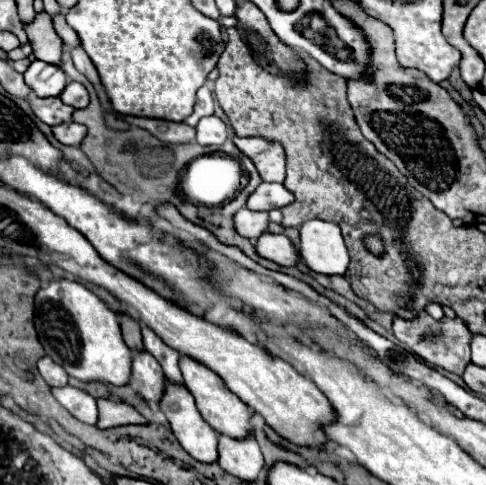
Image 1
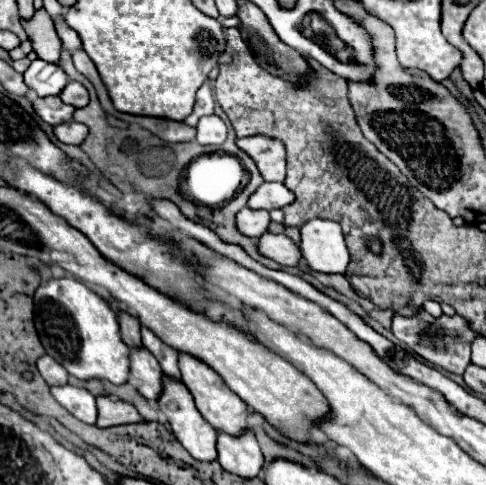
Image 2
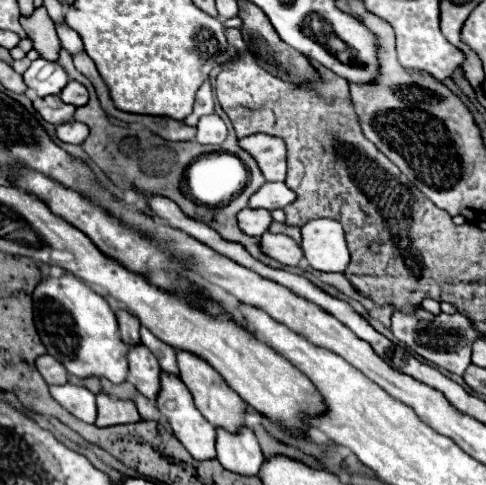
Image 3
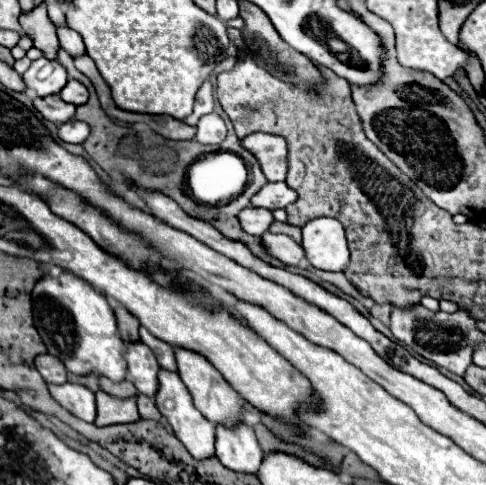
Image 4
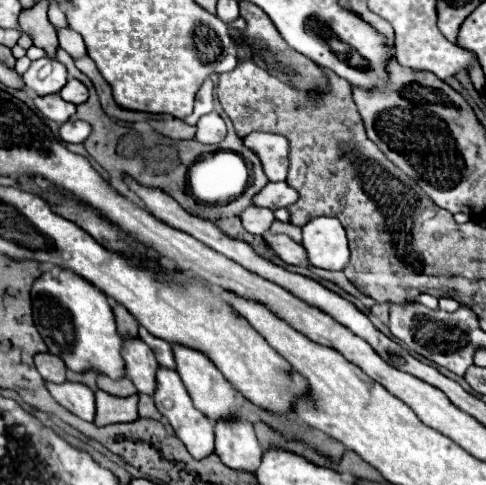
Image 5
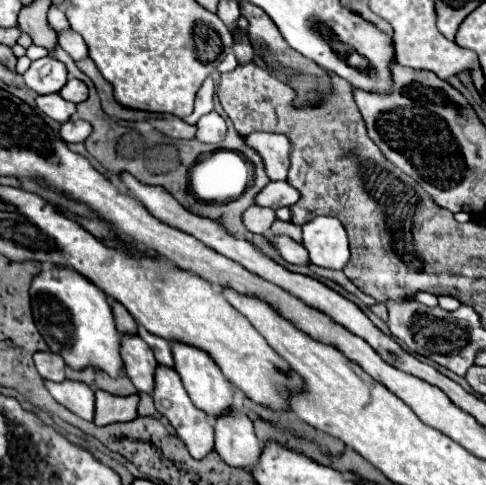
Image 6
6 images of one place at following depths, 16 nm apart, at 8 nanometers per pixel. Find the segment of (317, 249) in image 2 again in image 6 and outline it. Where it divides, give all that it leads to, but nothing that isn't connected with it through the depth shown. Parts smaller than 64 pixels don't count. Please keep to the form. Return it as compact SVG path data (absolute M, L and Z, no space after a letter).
M316 216L304 224L304 246L316 266L342 270L350 260L348 234L332 216Z

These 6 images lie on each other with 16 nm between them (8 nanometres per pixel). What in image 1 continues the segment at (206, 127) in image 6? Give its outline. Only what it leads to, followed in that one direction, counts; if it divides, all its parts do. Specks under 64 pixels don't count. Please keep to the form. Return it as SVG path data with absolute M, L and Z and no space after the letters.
M204 116L196 126L196 142L202 146L220 146L226 140L226 124L218 116Z

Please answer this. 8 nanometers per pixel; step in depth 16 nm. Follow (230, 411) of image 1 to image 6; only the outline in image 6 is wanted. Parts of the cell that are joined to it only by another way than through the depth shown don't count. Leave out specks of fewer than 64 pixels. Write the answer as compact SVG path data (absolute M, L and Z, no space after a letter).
M170 342L170 346L172 346L172 356L174 356L174 368L180 374L182 384L196 406L200 406L210 416L218 416L220 412L226 412L228 408L234 406L228 380L224 378L218 364L214 364L214 360L208 352L204 352L202 348L196 348L192 344L184 344L184 342Z

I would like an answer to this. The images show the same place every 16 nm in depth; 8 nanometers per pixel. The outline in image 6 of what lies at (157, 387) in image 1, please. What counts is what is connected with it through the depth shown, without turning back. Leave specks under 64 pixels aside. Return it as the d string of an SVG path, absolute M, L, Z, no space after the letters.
M120 334L120 356L124 362L124 372L140 392L152 392L156 358L150 346L138 334Z

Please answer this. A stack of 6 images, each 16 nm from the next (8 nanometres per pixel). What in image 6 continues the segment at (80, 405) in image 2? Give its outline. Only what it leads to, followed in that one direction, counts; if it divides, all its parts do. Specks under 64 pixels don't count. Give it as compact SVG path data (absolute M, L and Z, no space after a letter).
M44 380L44 386L48 388L48 392L56 402L66 406L80 418L84 420L94 418L94 392L88 384L74 380L62 380L62 382Z

